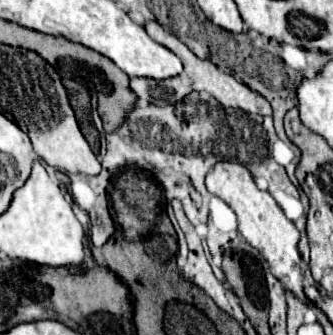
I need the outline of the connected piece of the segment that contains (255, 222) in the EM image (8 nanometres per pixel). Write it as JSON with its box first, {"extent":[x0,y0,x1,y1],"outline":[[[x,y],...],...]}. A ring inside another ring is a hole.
{"extent":[207,163,307,303],"outline":[[[217,163],[209,175],[207,175],[207,189],[209,193],[217,195],[219,199],[223,199],[237,215],[237,223],[239,223],[239,233],[247,239],[249,245],[253,245],[269,263],[273,275],[283,283],[283,287],[287,291],[291,291],[297,299],[307,303],[307,297],[303,293],[303,273],[301,273],[301,257],[297,251],[297,243],[299,243],[299,231],[293,225],[293,221],[289,221],[281,207],[275,203],[275,199],[257,189],[253,177],[239,165],[235,163]]]}

